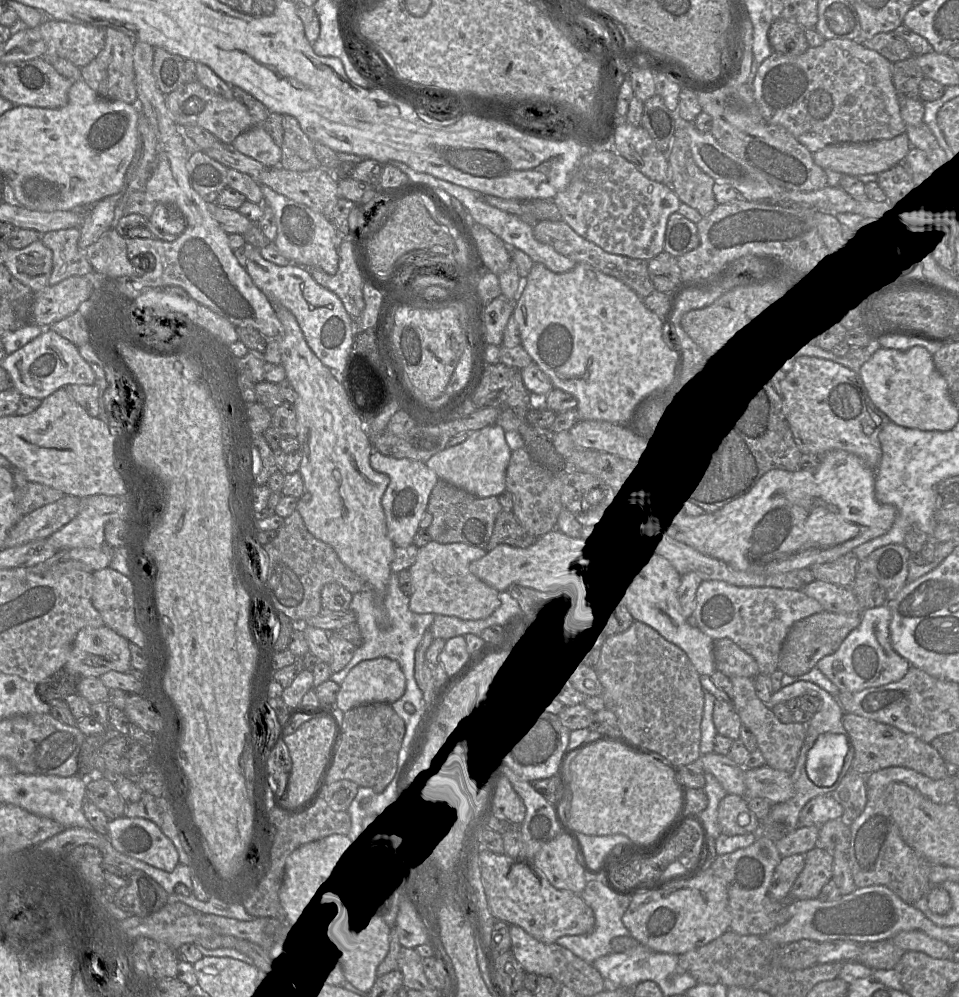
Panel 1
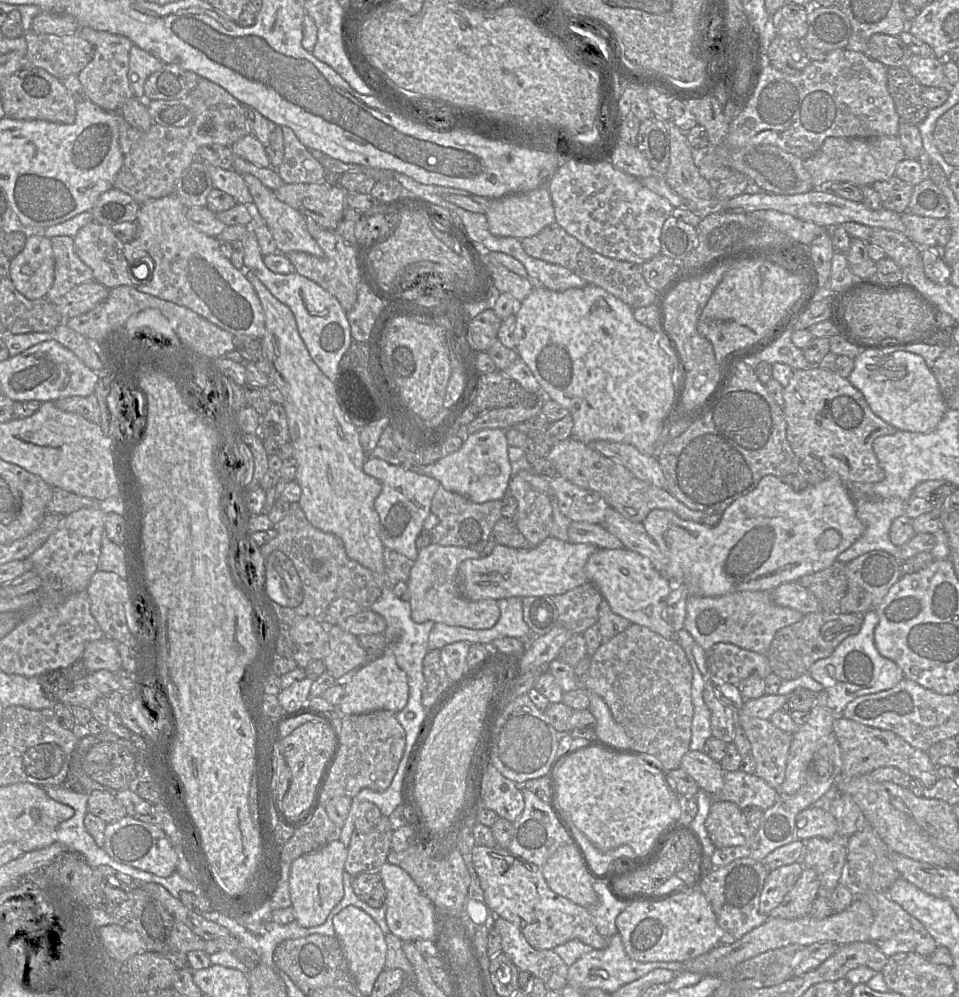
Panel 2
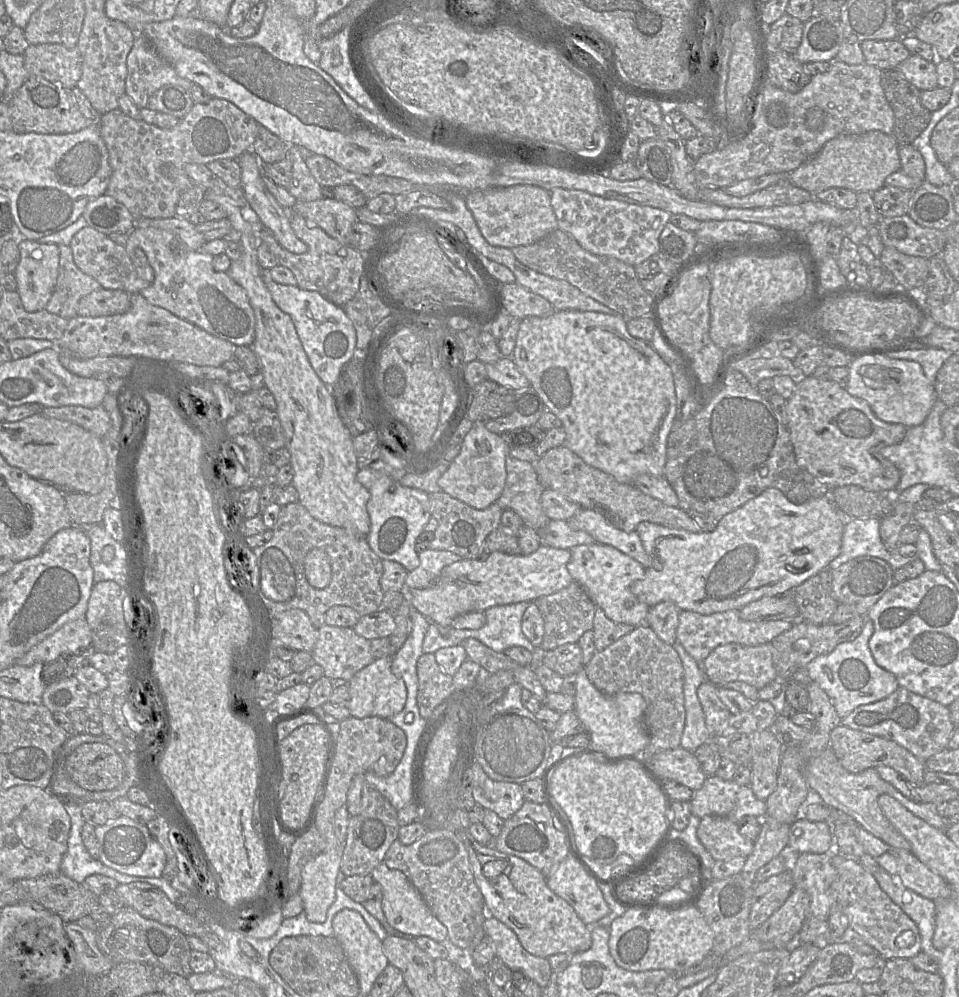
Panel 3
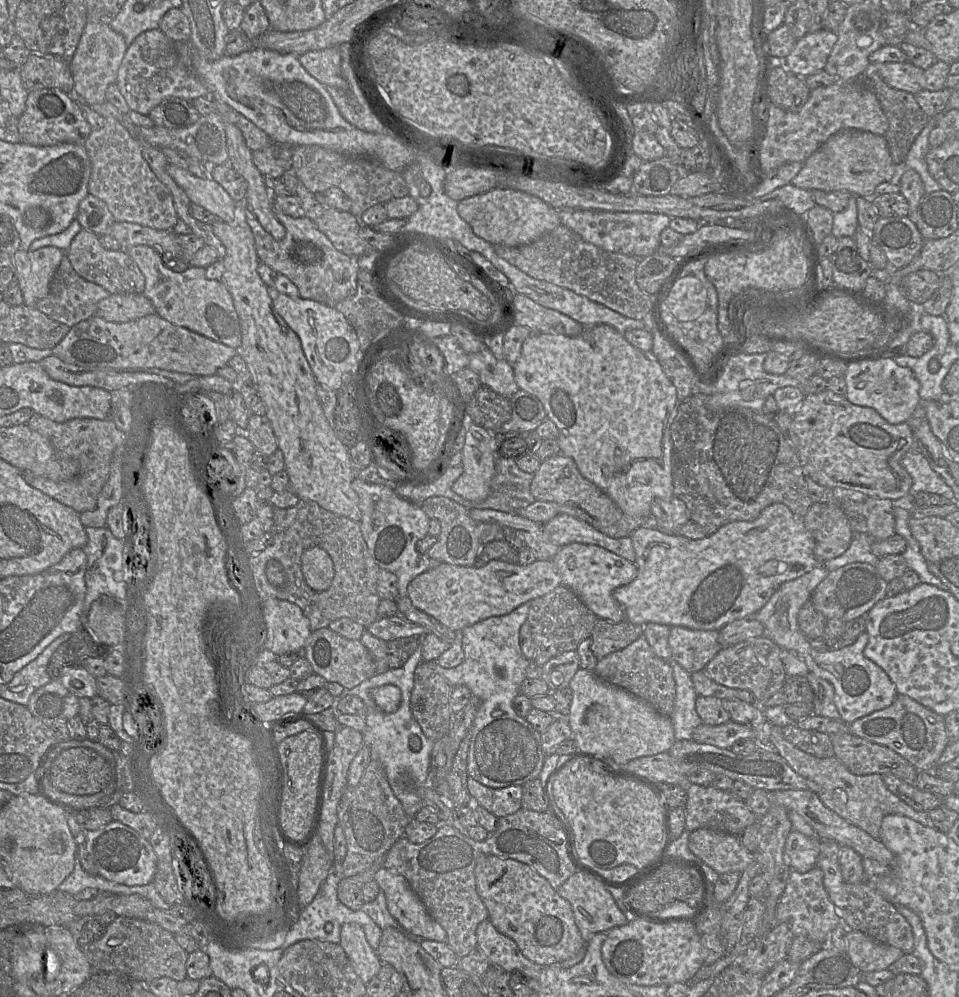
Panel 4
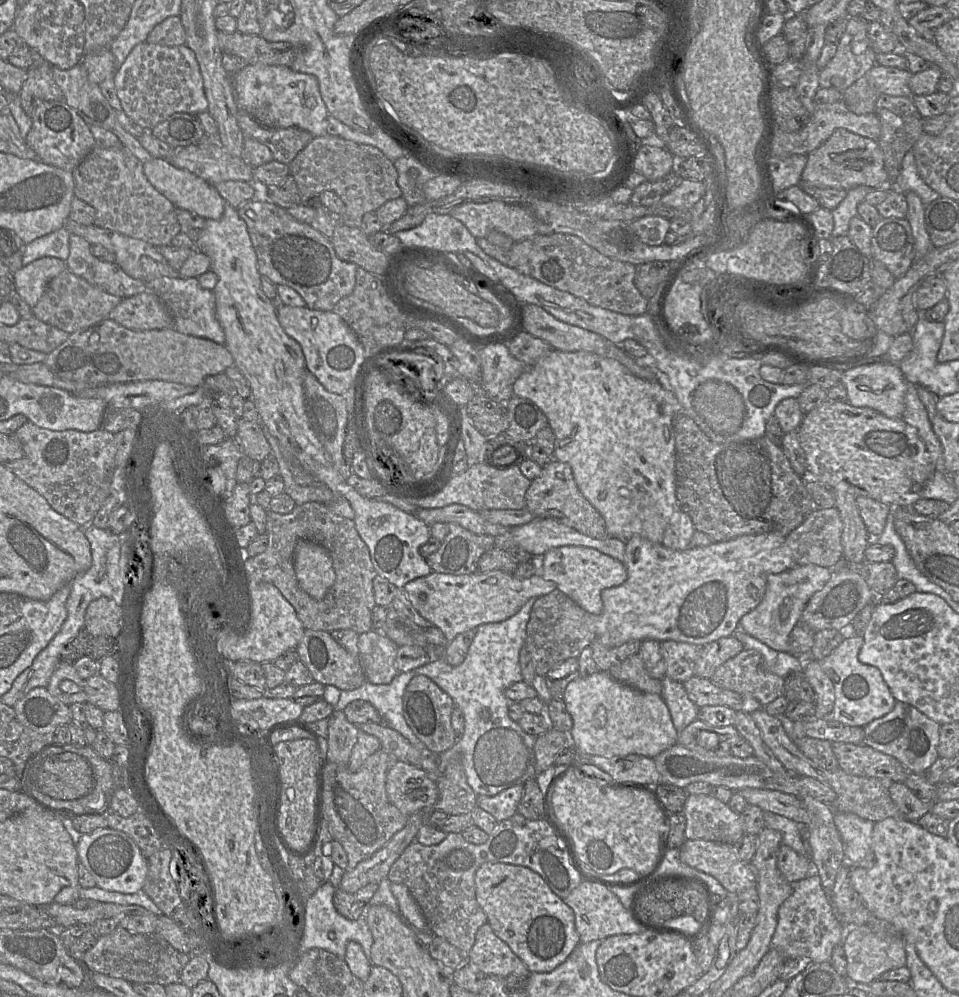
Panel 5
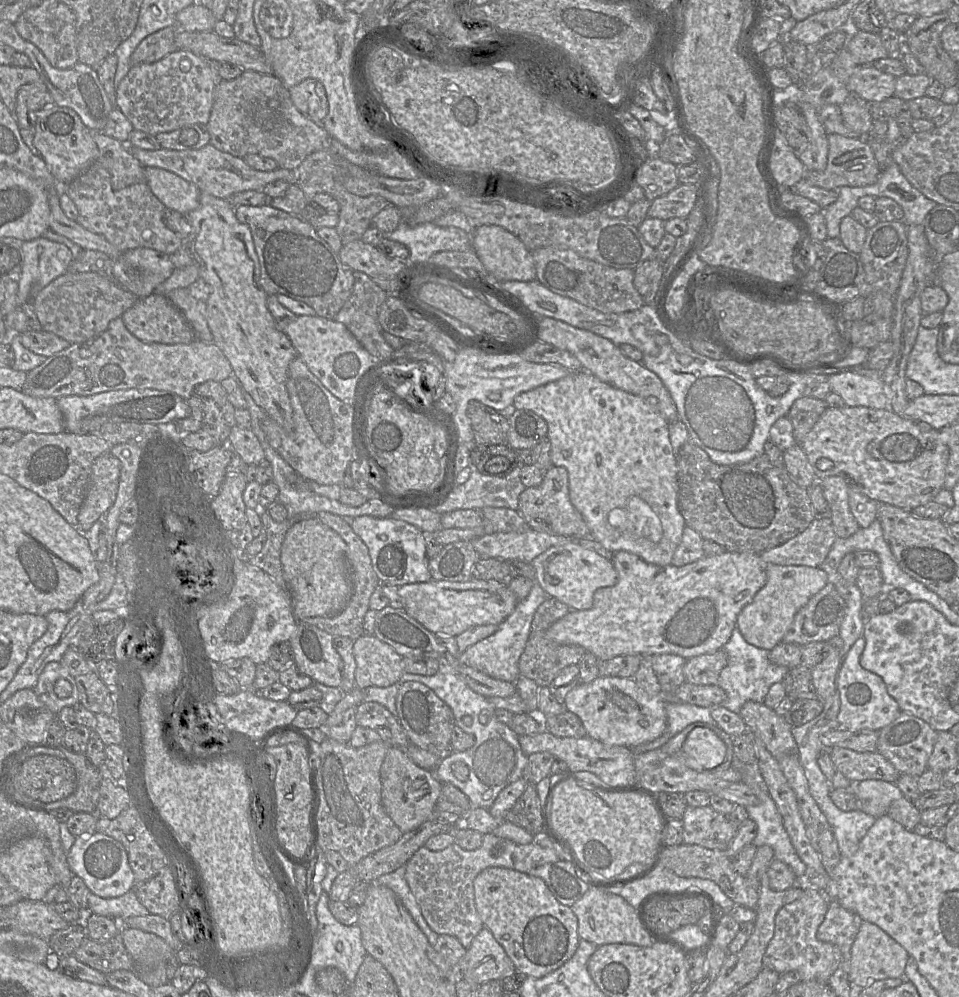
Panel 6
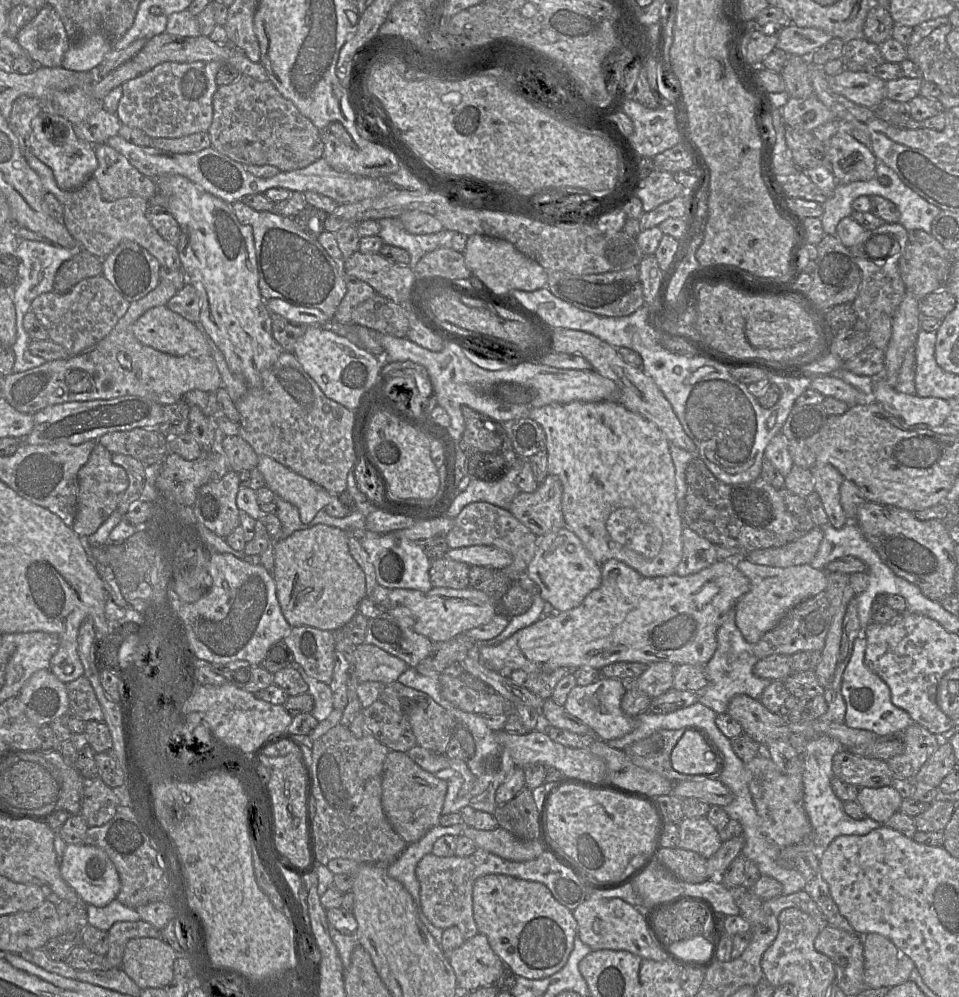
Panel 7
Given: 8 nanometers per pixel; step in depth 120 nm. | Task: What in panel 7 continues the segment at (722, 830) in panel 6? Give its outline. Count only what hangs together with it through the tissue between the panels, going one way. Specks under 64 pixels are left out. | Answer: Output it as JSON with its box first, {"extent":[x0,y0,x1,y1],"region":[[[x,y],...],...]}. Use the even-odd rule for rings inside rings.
{"extent":[677,816,723,859],"region":[[[706,816],[684,817],[678,824],[678,828],[677,847],[694,851],[705,859],[714,855],[723,843],[720,831],[709,822]]]}

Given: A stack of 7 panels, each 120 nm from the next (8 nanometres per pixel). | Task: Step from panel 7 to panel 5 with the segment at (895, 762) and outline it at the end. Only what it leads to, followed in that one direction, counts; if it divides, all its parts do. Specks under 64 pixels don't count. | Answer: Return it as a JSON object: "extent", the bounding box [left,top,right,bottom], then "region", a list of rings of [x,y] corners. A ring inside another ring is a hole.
{"extent":[863,701,940,774],"region":[[[896,701],[891,712],[863,727],[864,744],[894,757],[912,773],[924,774],[939,757],[940,726],[916,707]]]}

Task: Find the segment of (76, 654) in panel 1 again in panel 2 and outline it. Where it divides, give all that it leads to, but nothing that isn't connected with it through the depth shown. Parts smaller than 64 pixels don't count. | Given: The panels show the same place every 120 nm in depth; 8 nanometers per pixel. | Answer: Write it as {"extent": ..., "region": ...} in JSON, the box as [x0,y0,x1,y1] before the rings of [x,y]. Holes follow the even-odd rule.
{"extent":[82,636,122,672],"region":[[[106,636],[87,643],[82,655],[82,664],[87,672],[96,672],[101,669],[117,672],[121,669],[122,659],[118,651],[119,643]]]}

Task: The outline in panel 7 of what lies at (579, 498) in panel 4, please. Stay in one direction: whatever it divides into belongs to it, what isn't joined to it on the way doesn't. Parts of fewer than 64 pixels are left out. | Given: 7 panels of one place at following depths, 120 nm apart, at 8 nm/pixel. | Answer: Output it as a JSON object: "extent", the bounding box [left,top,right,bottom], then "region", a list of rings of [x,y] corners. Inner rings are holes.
{"extent":[509,474,566,537],"region":[[[548,474],[538,489],[532,493],[521,492],[512,500],[509,511],[537,537],[566,527],[561,509],[562,484],[556,475]]]}

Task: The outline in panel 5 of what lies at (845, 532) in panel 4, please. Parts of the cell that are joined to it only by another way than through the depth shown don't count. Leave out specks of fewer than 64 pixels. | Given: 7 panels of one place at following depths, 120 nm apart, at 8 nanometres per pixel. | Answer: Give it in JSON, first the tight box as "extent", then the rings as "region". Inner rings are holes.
{"extent":[785,507,843,568],"region":[[[836,507],[814,509],[813,512],[794,529],[785,540],[785,554],[792,558],[795,566],[814,564],[831,568],[843,558],[843,522]]]}

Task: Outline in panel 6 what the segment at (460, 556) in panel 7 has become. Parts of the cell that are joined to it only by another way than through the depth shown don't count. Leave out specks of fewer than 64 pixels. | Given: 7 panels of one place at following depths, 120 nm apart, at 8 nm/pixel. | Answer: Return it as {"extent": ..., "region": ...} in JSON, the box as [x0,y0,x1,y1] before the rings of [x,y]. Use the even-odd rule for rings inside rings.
{"extent":[471,529,615,563],"region":[[[532,529],[520,532],[499,532],[487,534],[471,541],[480,558],[499,558],[506,561],[530,563],[537,556],[552,546],[577,542],[582,547],[591,549],[605,558],[612,559],[615,552],[605,549],[590,536],[575,538],[564,535],[553,535]]]}

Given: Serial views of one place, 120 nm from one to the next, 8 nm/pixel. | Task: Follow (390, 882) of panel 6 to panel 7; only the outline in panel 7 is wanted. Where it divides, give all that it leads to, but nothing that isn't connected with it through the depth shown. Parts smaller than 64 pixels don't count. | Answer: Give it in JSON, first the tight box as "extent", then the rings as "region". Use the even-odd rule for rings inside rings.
{"extent":[386,824,464,945],"region":[[[464,824],[449,827],[440,825],[432,827],[420,840],[408,844],[405,850],[386,869],[387,875],[400,882],[410,893],[421,922],[427,928],[436,943],[440,945],[443,929],[434,926],[424,915],[420,902],[420,885],[415,874],[417,864],[426,854],[431,853],[435,841],[445,835],[457,837],[461,835]]]}

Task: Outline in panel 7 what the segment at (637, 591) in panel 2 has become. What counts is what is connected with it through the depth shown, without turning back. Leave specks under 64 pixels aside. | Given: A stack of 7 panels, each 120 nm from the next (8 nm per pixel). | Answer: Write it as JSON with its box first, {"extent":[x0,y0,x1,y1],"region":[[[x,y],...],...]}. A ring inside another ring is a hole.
{"extent":[527,527,602,613],"region":[[[567,527],[538,537],[536,552],[528,564],[527,573],[538,586],[542,599],[557,613],[577,607],[602,582],[601,564],[595,561],[581,540]]]}

